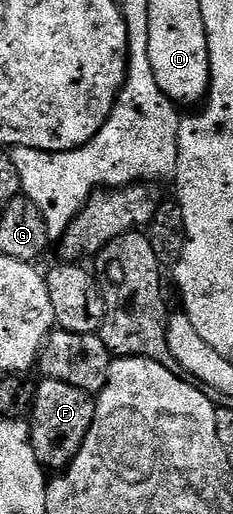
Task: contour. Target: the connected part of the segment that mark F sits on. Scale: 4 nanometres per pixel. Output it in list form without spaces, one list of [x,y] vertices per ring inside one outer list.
[[[42,379],[40,383],[41,385],[39,383],[36,385],[33,393],[33,410],[31,413],[29,440],[33,444],[35,458],[39,461],[42,468],[46,470],[61,470],[73,459],[73,455],[77,452],[81,441],[88,434],[97,405],[94,397],[90,393],[79,390],[67,382]]]

